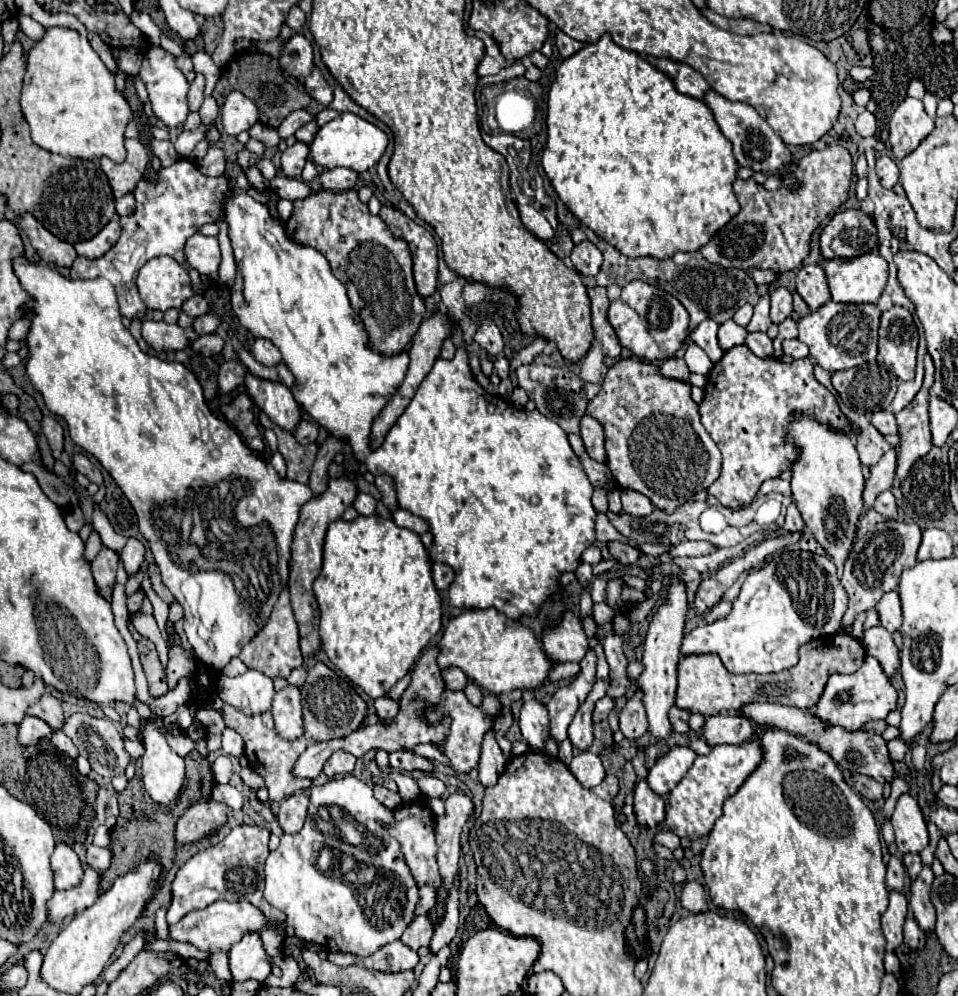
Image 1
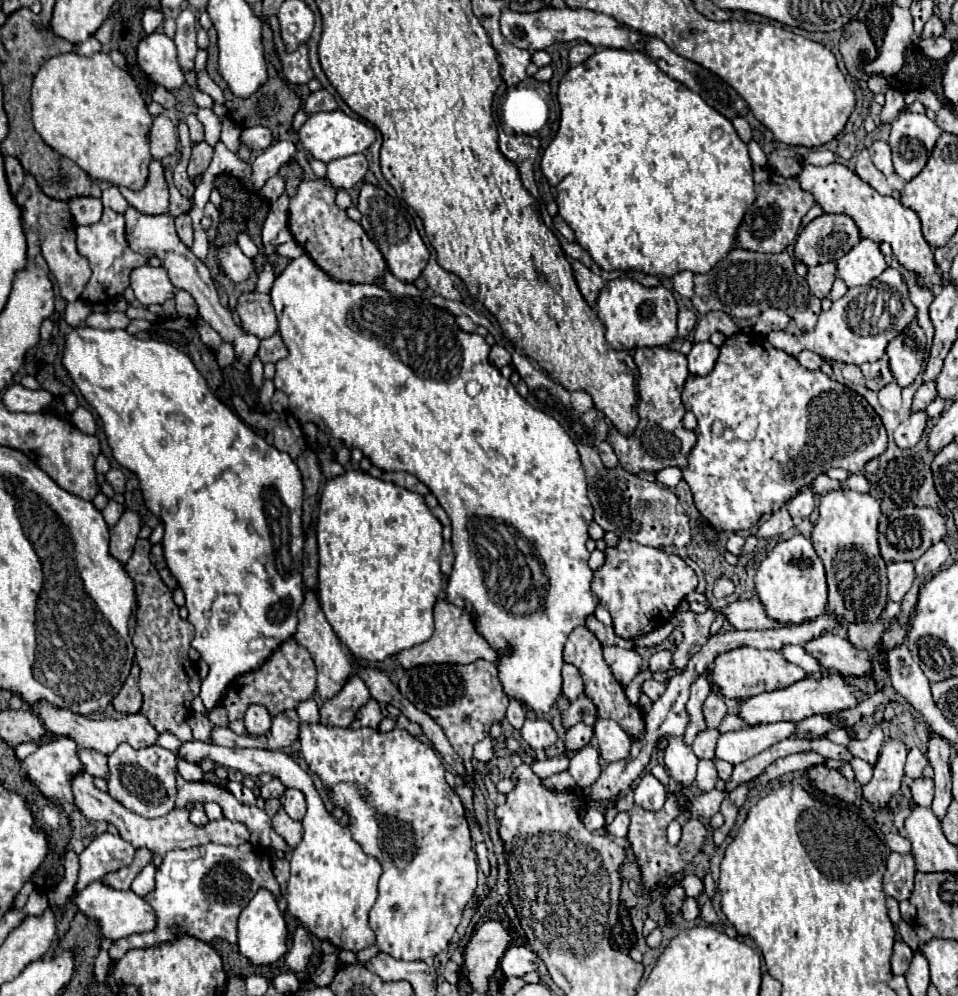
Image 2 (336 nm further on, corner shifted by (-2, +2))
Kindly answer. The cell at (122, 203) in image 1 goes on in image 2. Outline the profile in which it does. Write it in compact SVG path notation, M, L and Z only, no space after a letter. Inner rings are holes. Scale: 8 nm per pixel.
M128 207L124 217L126 217L126 239L128 239L130 247L140 255L158 257L162 261L162 267L166 269L170 281L174 283L174 287L188 291L196 299L200 317L206 323L210 323L224 341L230 341L234 345L238 361L242 361L244 365L250 365L252 357L258 353L258 343L260 343L258 337L254 337L254 335L246 333L242 327L238 327L232 319L232 313L218 303L218 293L216 293L208 267L192 253L190 247L186 247L180 241L180 237L176 235L176 229L174 229L174 219L170 215L144 215L144 213L136 211L134 207Z

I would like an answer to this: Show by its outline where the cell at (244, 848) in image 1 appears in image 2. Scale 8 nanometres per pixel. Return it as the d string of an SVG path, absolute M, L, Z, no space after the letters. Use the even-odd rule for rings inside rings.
M206 843L184 851L170 851L156 871L154 891L144 895L144 901L156 913L156 927L152 931L133 934L114 941L112 947L108 949L112 959L108 973L112 973L114 963L128 949L152 947L164 941L172 941L172 933L168 935L168 931L174 923L178 923L184 933L194 935L206 943L210 943L214 937L226 939L228 943L236 943L238 915L260 887L266 887L268 891L272 891L276 899L280 897L280 887L274 879L270 857L264 851L252 847L250 843L244 843L238 847Z

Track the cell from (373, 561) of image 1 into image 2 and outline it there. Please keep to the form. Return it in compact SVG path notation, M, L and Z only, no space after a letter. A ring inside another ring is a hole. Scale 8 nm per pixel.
M350 469L326 481L320 495L316 537L320 557L318 599L328 623L354 657L384 661L404 647L420 645L432 637L432 607L442 587L438 561L442 551L442 525L422 495L376 479L366 471Z

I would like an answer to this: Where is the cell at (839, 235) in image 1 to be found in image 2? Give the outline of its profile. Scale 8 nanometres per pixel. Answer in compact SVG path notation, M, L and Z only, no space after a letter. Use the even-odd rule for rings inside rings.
M820 215L798 235L794 257L808 267L838 261L860 241L860 231L848 215Z

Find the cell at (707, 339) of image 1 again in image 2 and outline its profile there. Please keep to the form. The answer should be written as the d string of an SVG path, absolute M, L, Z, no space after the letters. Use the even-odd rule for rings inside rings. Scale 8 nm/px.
M682 309L678 313L678 337L686 339L692 333L694 325L696 325L696 315L692 311L688 311L688 309Z

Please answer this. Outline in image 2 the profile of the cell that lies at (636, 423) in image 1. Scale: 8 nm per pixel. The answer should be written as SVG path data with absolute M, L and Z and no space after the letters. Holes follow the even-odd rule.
M652 347L652 349L636 349L634 361L640 369L640 387L638 387L640 423L632 437L624 437L616 429L612 429L608 441L614 447L620 465L630 473L640 473L640 471L658 473L670 465L684 469L688 463L688 453L696 443L696 435L682 427L682 417L686 409L682 405L680 393L688 377L686 355L668 347Z

